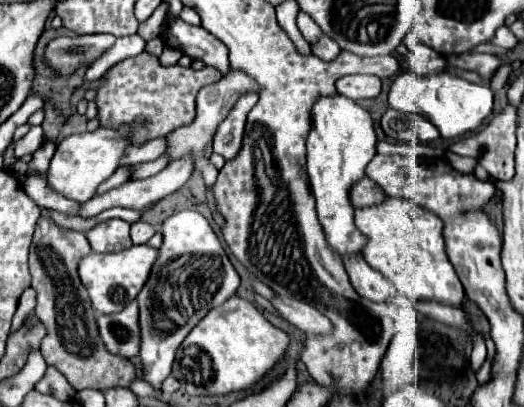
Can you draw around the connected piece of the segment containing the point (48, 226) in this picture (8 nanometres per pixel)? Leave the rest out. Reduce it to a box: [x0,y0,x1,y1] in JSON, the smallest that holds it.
[29,216,137,390]

